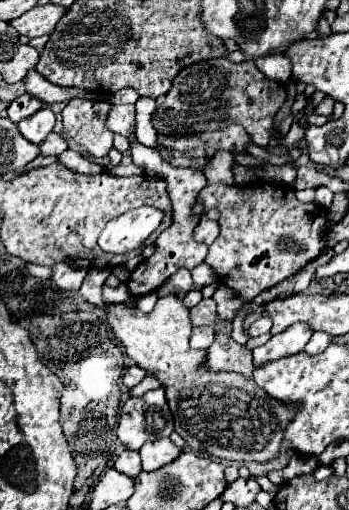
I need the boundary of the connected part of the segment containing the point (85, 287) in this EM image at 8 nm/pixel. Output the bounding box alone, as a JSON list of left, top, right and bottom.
[79,269,111,309]

